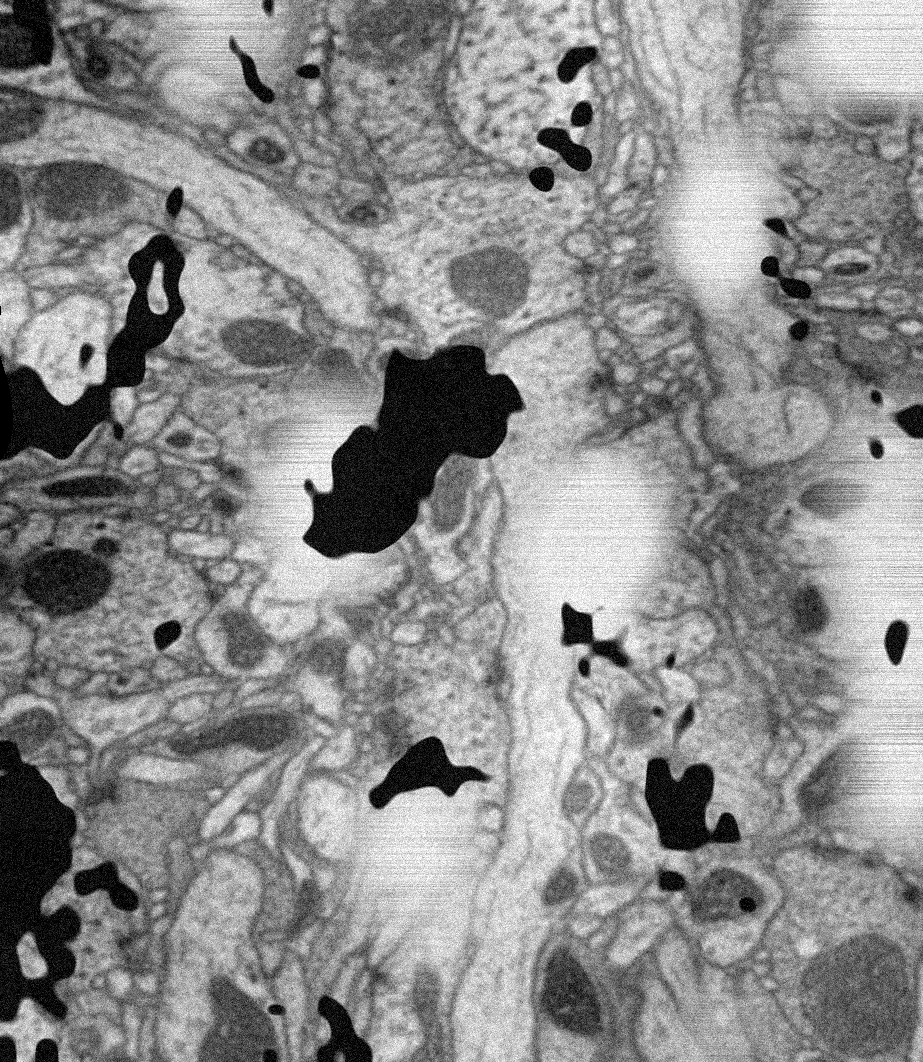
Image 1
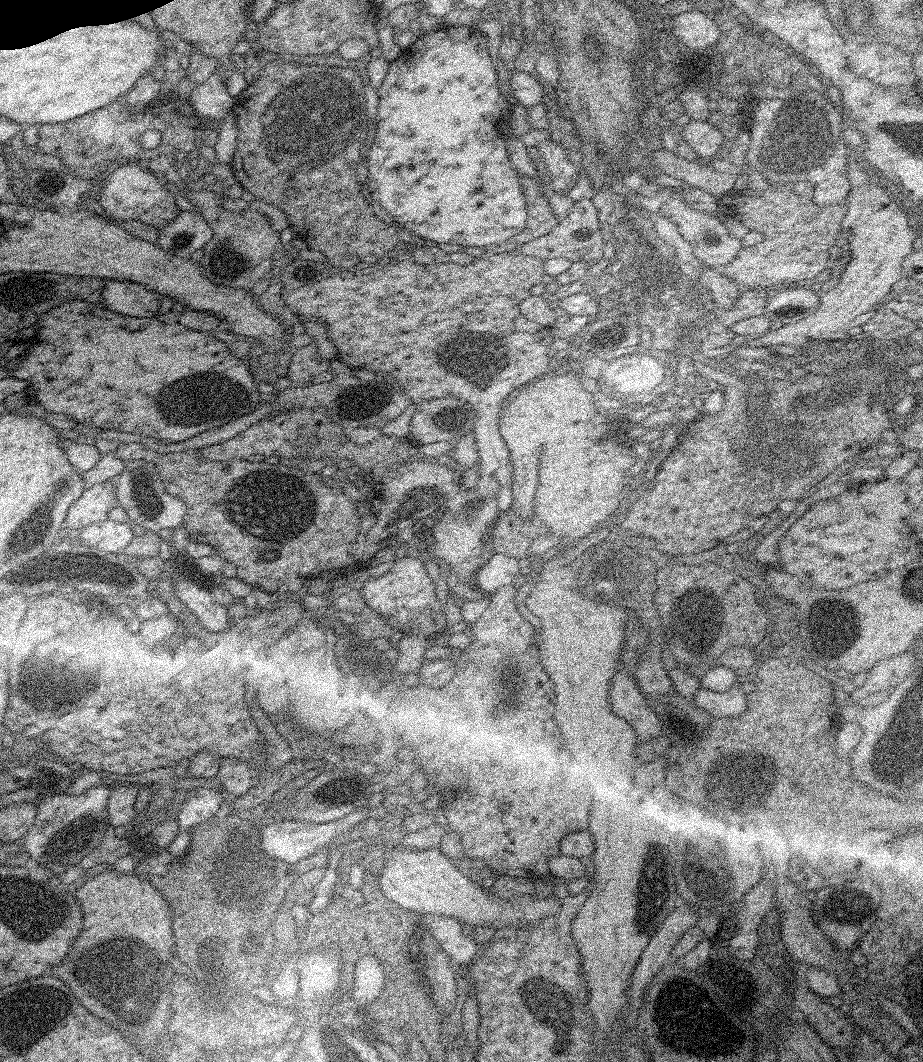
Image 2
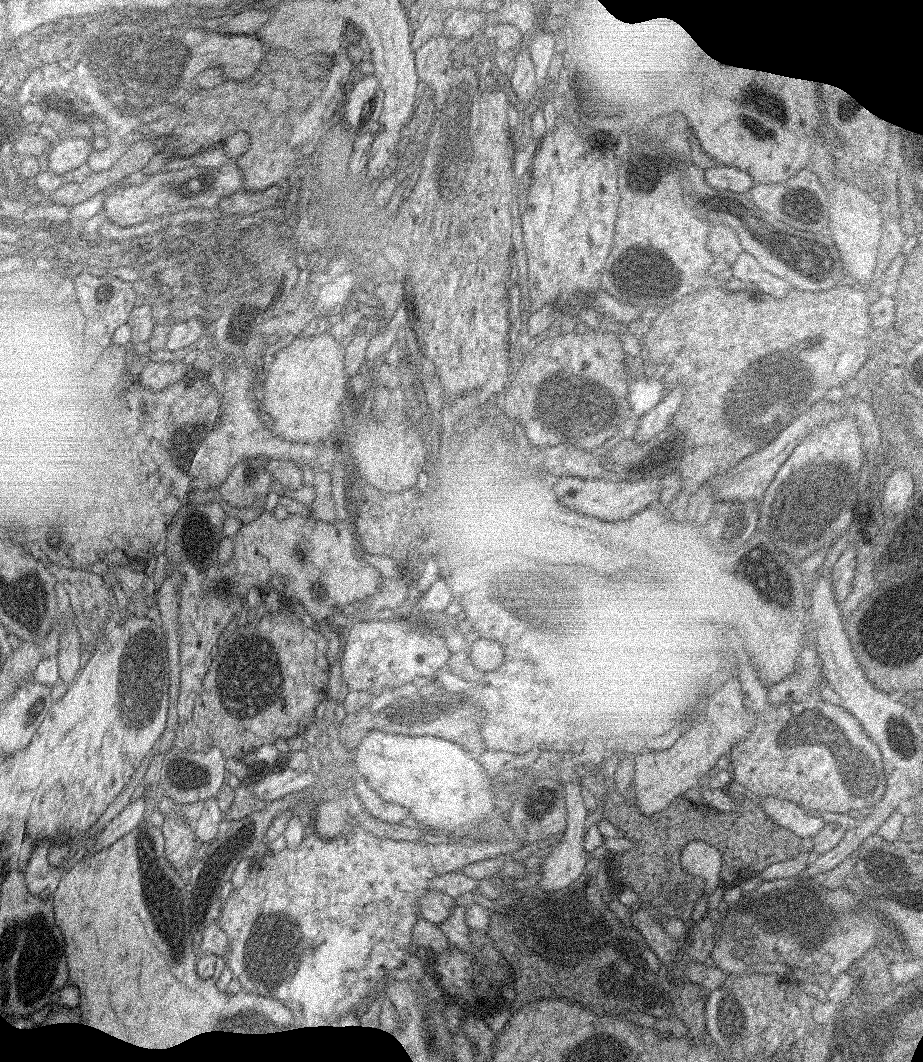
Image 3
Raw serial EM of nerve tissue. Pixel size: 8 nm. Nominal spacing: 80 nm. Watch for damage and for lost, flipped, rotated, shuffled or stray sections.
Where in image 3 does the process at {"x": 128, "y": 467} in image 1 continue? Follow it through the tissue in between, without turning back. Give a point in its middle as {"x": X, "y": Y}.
{"x": 206, "y": 828}

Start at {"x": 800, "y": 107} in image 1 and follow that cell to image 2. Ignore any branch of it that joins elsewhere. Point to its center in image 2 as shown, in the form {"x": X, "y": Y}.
{"x": 704, "y": 138}

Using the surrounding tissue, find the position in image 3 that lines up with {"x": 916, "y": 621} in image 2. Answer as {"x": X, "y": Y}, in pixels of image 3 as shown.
{"x": 679, "y": 195}

